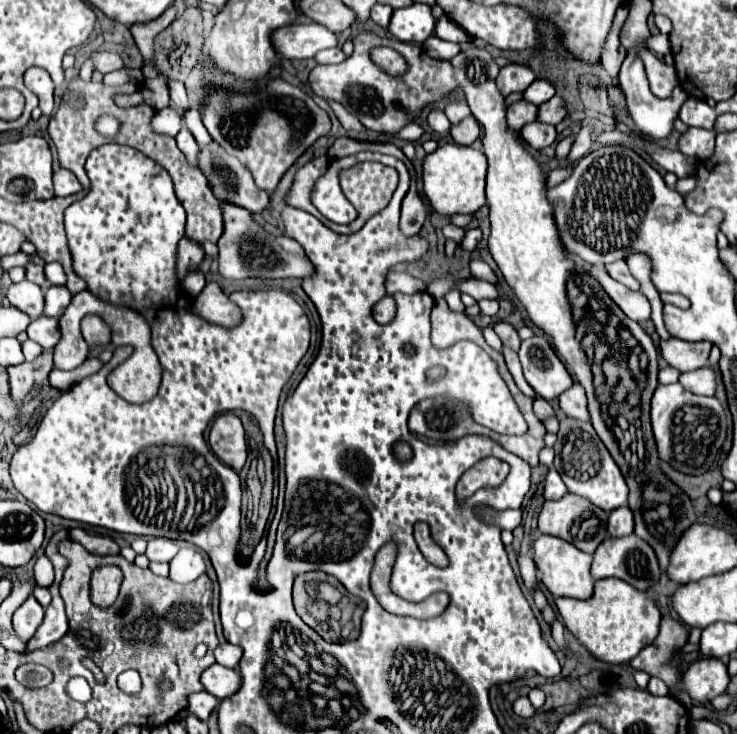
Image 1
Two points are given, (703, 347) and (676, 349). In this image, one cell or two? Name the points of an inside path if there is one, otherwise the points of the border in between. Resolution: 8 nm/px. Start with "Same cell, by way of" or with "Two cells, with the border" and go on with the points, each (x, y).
Same cell, by way of (689, 347)

